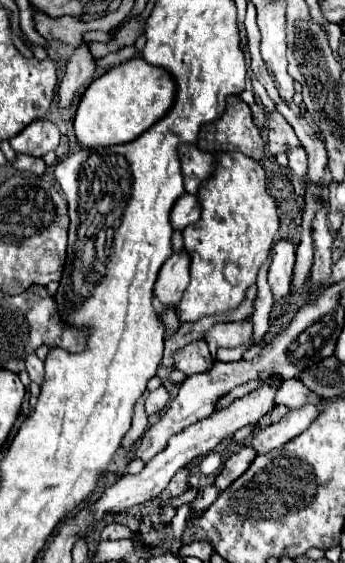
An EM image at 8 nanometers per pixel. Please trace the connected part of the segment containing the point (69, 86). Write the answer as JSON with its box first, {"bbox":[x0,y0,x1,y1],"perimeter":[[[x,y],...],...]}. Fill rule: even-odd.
{"bbox":[57,43,95,109],"perimeter":[[[83,43],[67,61],[67,73],[59,83],[57,105],[61,109],[69,107],[77,89],[83,85],[89,85],[93,81],[93,73],[95,73],[95,59],[89,53],[87,43]]]}

